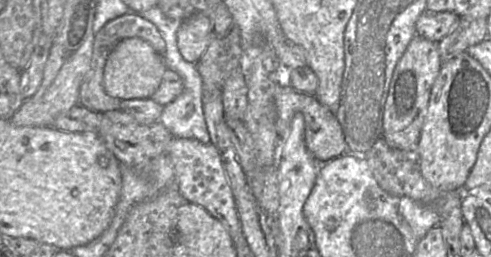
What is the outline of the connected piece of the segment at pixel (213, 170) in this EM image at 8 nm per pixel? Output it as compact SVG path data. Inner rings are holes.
M174 136L170 142L168 155L174 167L175 184L186 201L205 208L213 217L219 220L234 241L236 236L243 234L241 222L237 212L236 202L229 183L219 150L212 143L201 143L195 139Z

